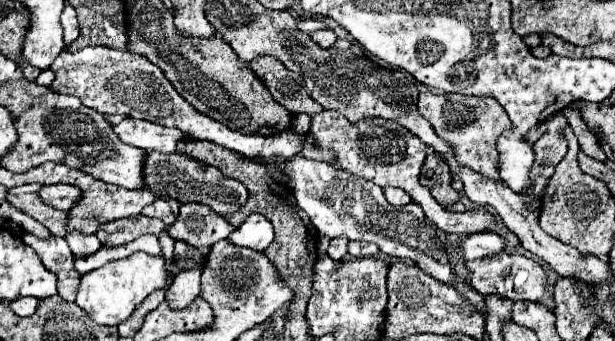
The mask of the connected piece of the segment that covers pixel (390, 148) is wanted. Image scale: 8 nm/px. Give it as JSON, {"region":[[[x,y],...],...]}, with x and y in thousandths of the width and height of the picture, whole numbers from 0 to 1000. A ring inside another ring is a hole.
{"region":[[[524,326],[507,343],[504,390],[514,408],[514,425],[527,437],[540,437],[550,455],[550,490],[559,501],[569,501],[572,513],[582,513],[589,525],[602,525],[618,548],[637,543],[654,548],[660,566],[667,566],[670,589],[686,601],[693,636],[709,654],[725,683],[738,689],[771,689],[771,683],[793,683],[807,666],[807,642],[790,613],[771,613],[754,625],[735,625],[722,607],[715,607],[699,560],[683,543],[683,501],[686,478],[693,466],[693,425],[670,396],[660,372],[654,372],[641,349],[621,349],[621,343],[598,343],[582,361],[569,361],[553,326]]]}

